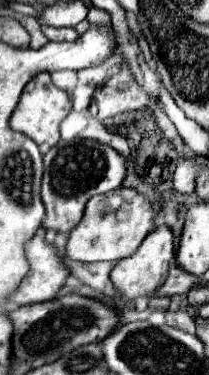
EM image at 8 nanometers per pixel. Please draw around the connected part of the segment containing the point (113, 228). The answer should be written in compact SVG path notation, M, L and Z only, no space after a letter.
M116 188L108 194L98 194L88 200L84 218L70 232L66 244L66 256L80 262L98 262L98 260L124 260L132 256L140 242L150 234L156 222L156 210L148 198L134 188Z

